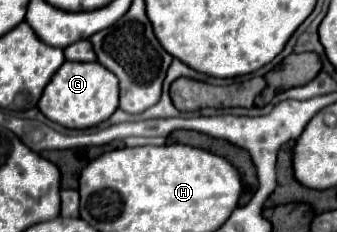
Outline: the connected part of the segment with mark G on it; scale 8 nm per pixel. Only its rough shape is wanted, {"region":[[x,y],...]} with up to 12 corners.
{"region":[[65,62],[39,110],[65,128],[93,128],[119,106],[117,76]]}

